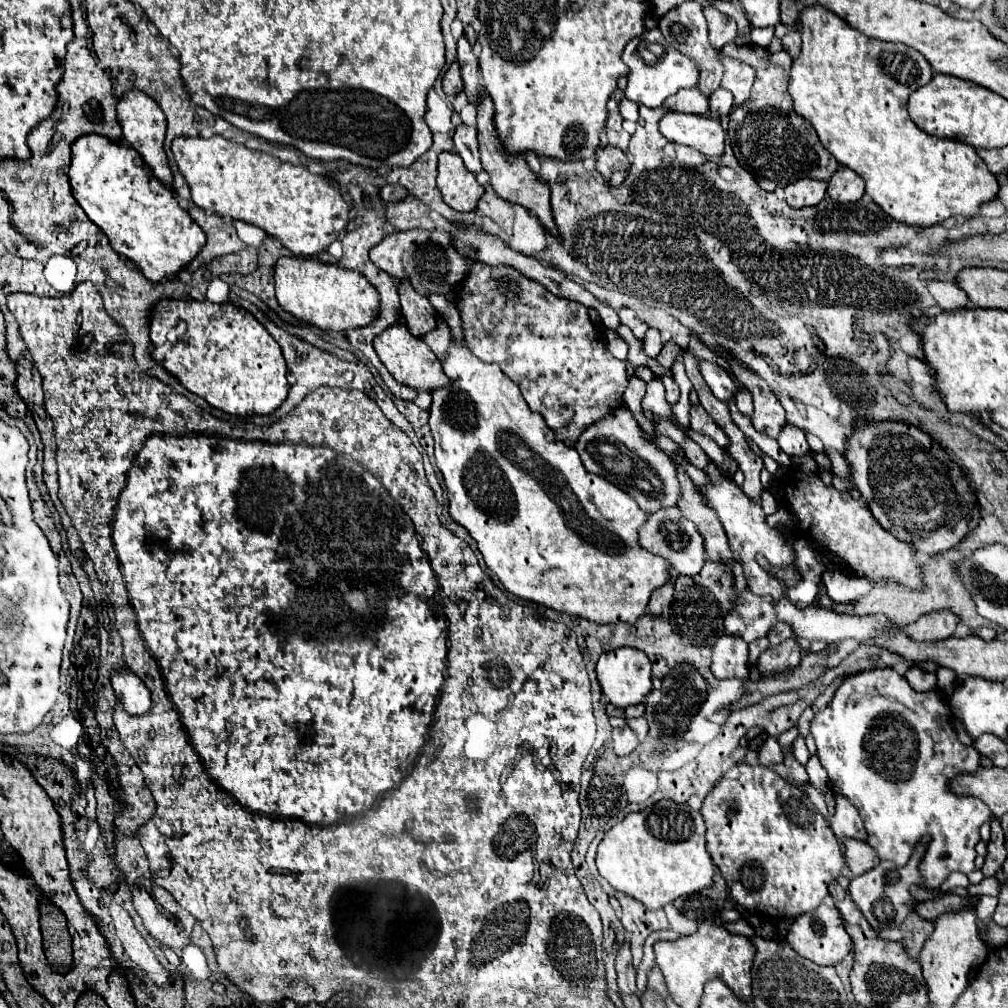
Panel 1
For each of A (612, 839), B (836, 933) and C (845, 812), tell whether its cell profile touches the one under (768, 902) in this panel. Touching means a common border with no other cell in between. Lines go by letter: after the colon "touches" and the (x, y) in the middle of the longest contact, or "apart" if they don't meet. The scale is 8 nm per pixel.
A: touches (705, 841)
B: touches (806, 913)
C: touches (832, 829)

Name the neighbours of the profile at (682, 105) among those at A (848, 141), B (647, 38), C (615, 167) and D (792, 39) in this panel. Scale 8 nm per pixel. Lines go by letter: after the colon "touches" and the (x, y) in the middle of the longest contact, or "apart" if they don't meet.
A: apart
B: touches (676, 91)
C: apart
D: apart

